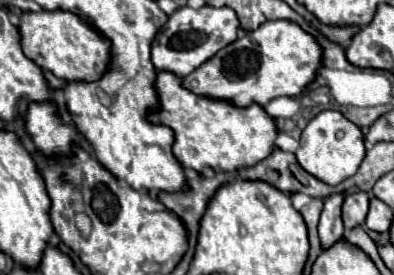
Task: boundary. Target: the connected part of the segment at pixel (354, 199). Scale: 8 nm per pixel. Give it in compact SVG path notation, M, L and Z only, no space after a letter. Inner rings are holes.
M353 190L349 194L345 194L345 202L343 202L343 224L347 230L351 230L353 226L361 226L365 222L369 210L369 194L363 190Z

